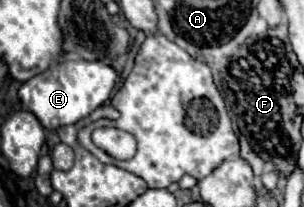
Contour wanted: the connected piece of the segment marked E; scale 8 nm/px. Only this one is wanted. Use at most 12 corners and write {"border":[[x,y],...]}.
{"border":[[65,60],[19,88],[47,130],[87,118],[117,70]]}

